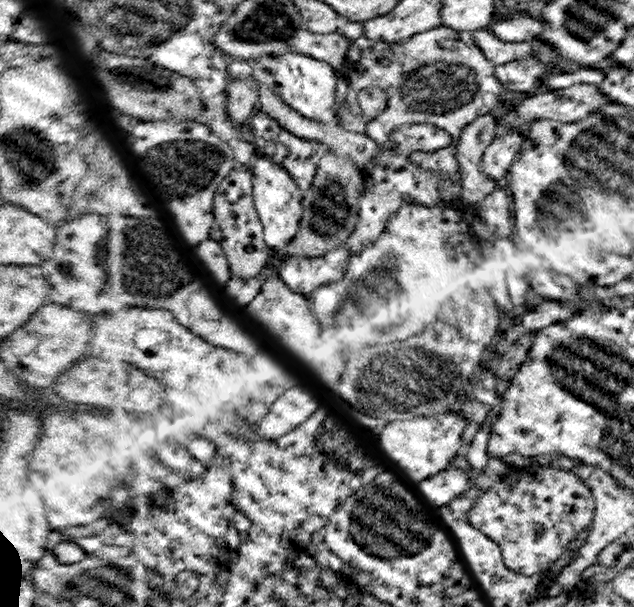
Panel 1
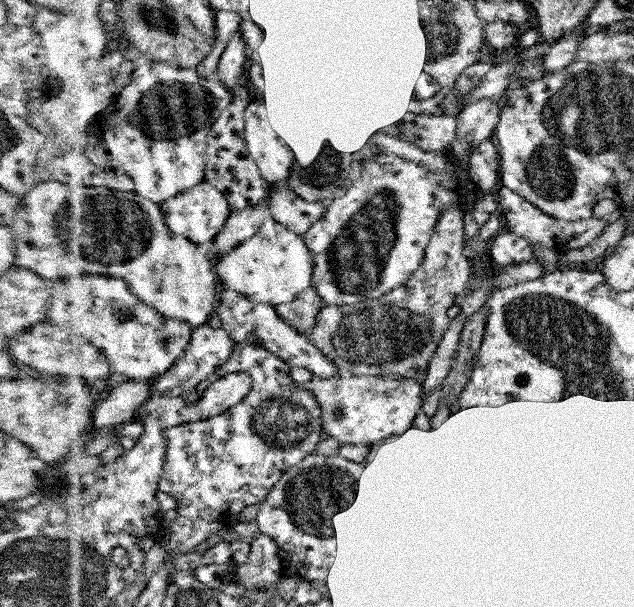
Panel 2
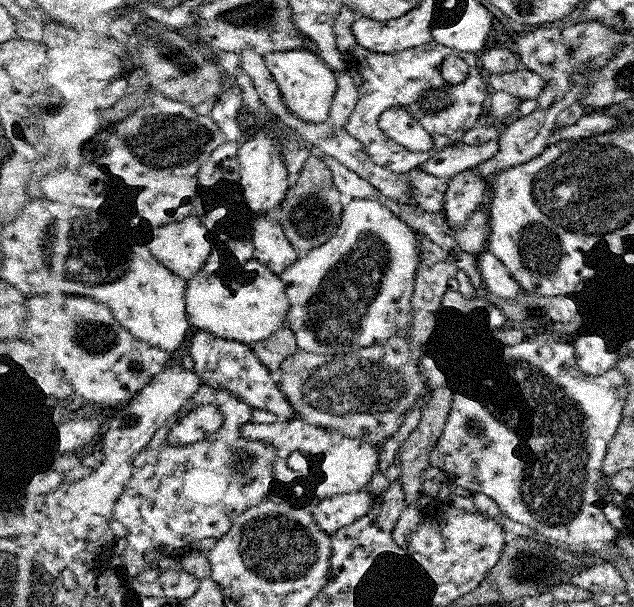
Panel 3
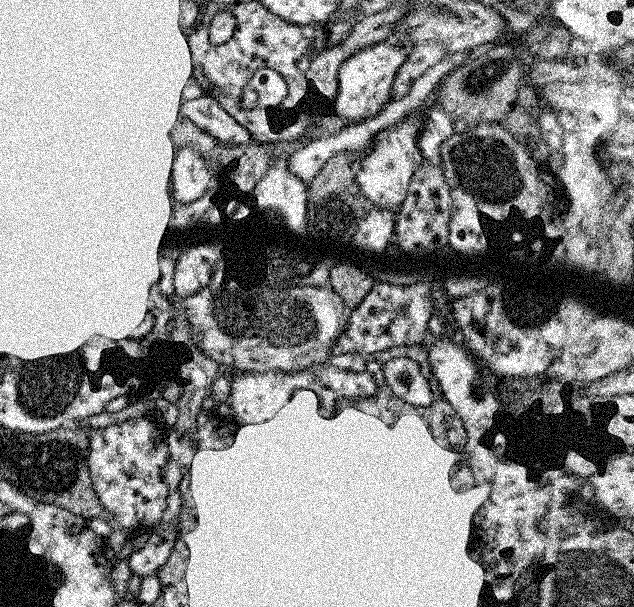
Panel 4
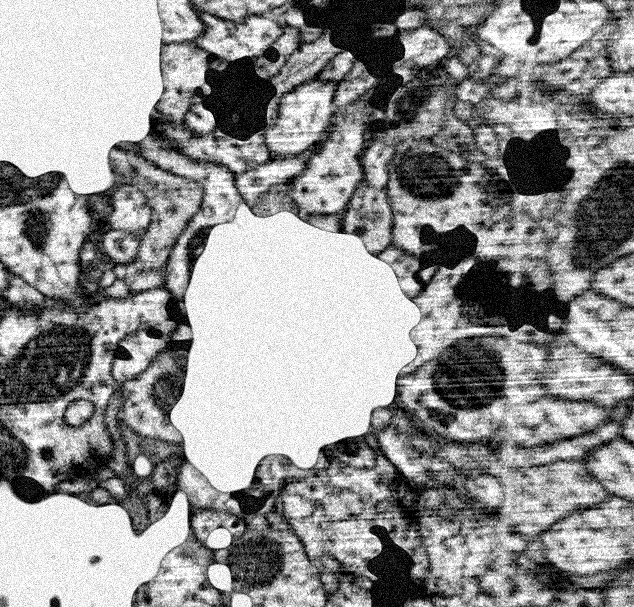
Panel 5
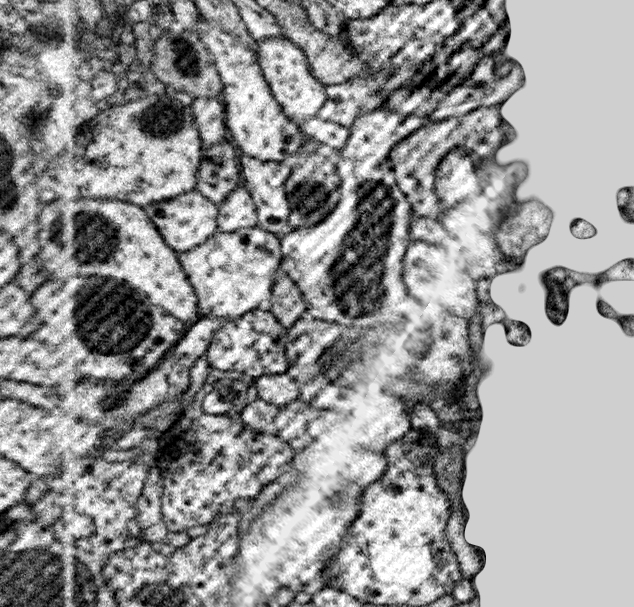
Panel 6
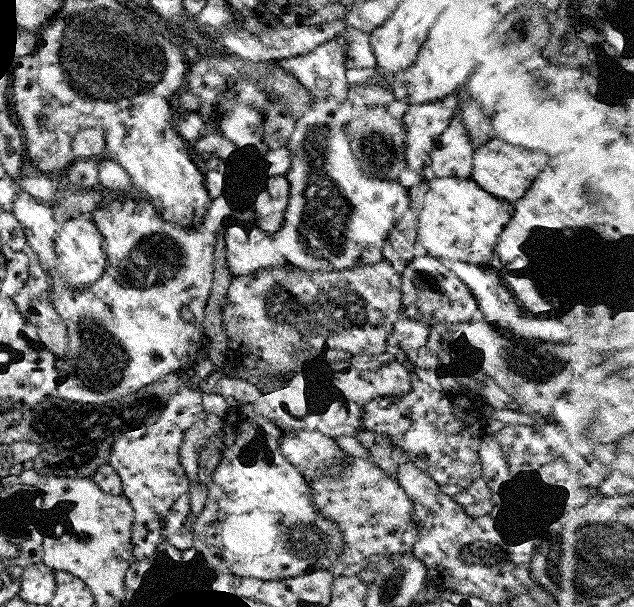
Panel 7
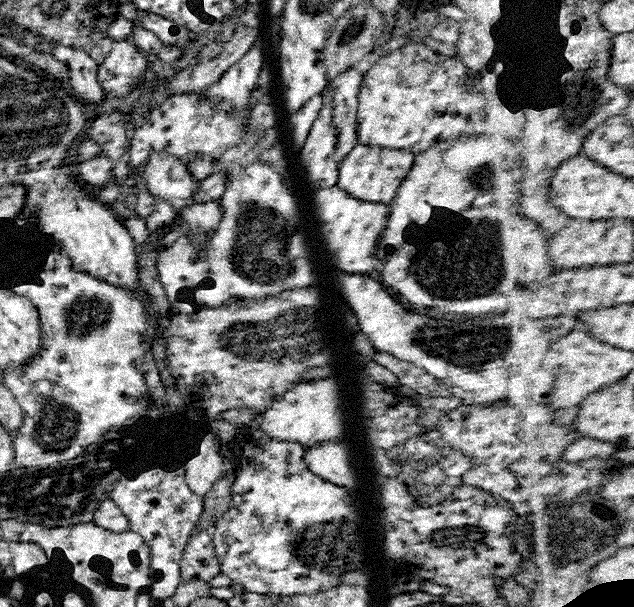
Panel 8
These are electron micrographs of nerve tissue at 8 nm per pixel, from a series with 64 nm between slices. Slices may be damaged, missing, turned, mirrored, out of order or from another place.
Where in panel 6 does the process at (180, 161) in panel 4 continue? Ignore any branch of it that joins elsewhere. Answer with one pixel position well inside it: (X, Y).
(457, 180)

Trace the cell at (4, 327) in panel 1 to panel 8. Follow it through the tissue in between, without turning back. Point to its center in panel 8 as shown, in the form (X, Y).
(585, 191)

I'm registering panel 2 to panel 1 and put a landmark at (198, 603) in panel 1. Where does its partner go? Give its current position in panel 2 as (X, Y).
(132, 578)

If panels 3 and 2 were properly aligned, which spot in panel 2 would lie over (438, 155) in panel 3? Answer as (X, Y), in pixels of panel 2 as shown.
(441, 95)

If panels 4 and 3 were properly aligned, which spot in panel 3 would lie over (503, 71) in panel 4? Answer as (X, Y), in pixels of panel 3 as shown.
(169, 57)

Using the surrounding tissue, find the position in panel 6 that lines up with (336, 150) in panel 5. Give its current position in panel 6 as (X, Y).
(253, 99)

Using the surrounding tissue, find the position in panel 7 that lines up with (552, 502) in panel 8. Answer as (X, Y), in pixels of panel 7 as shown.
(583, 533)

